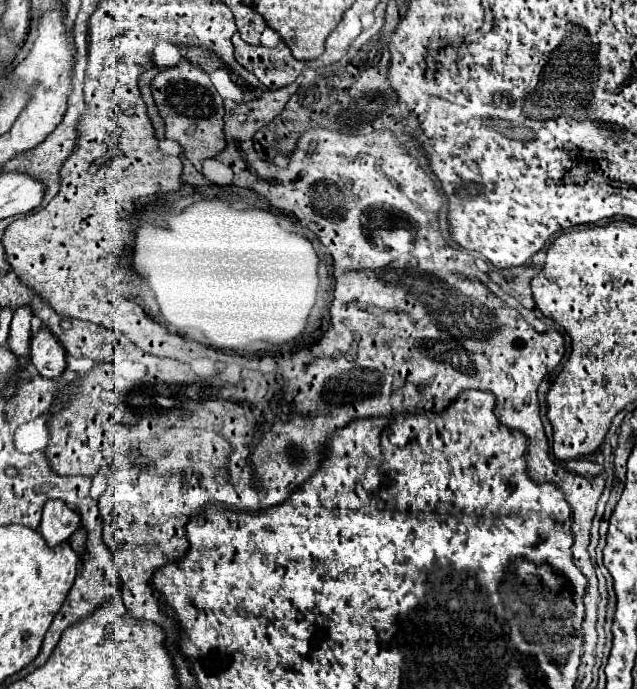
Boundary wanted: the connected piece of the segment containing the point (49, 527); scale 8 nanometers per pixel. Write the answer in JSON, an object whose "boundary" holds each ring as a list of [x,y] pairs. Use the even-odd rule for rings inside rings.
{"boundary":[[[48,500],[42,512],[40,522],[40,534],[48,542],[48,546],[58,546],[62,542],[68,542],[72,534],[82,526],[80,516],[70,510],[62,500]]]}

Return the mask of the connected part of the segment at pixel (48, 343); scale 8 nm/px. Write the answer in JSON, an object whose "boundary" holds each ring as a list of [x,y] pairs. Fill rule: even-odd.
{"boundary":[[[38,330],[30,344],[30,362],[40,376],[56,378],[66,370],[66,352],[48,330]]]}

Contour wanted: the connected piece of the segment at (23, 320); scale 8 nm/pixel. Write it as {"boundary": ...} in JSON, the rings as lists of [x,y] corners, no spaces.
{"boundary":[[[22,308],[14,312],[14,318],[10,324],[8,344],[12,352],[16,352],[20,358],[28,358],[26,354],[28,354],[28,342],[30,342],[30,320],[32,320],[32,312]]]}

